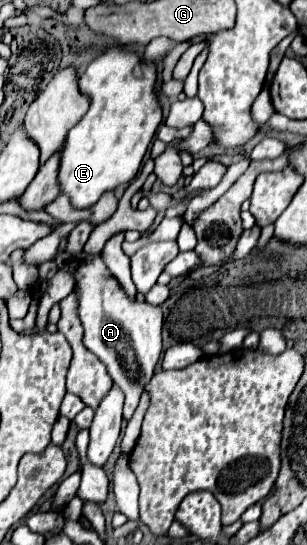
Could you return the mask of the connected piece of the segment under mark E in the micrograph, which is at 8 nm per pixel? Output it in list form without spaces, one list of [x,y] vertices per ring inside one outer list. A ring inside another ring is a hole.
[[[124,46],[102,52],[80,76],[80,90],[92,98],[90,110],[68,132],[58,182],[76,208],[90,208],[98,198],[136,178],[152,138],[162,122],[162,106],[156,92],[158,70]]]

